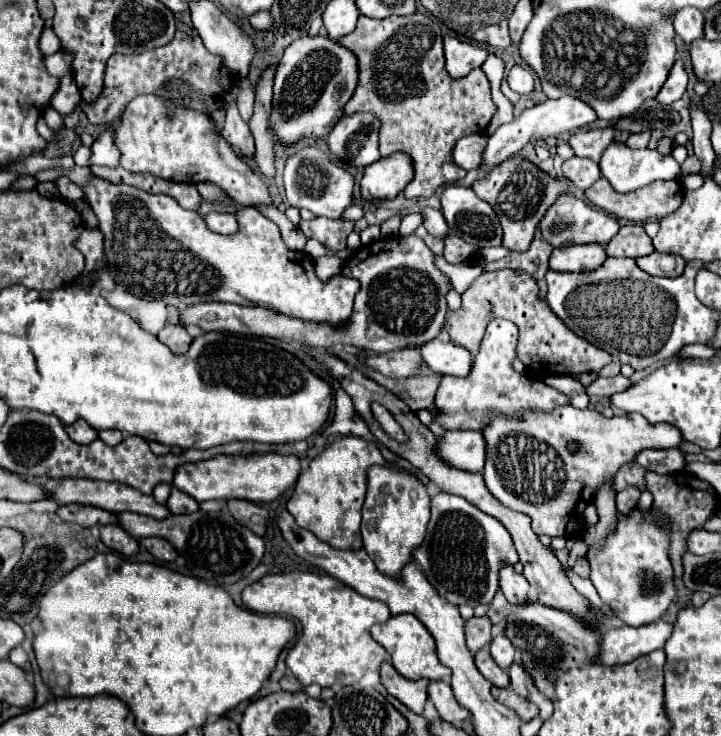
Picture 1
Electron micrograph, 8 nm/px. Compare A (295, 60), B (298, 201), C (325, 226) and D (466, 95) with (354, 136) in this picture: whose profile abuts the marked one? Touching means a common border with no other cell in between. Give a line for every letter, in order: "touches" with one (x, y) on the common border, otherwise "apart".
A: touches (333, 125)
B: touches (333, 158)
C: apart
D: touches (379, 127)

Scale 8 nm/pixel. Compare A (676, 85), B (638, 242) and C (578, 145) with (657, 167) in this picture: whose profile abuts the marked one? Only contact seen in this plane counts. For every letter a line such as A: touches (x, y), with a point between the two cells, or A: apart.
A: apart
B: apart
C: touches (605, 149)

